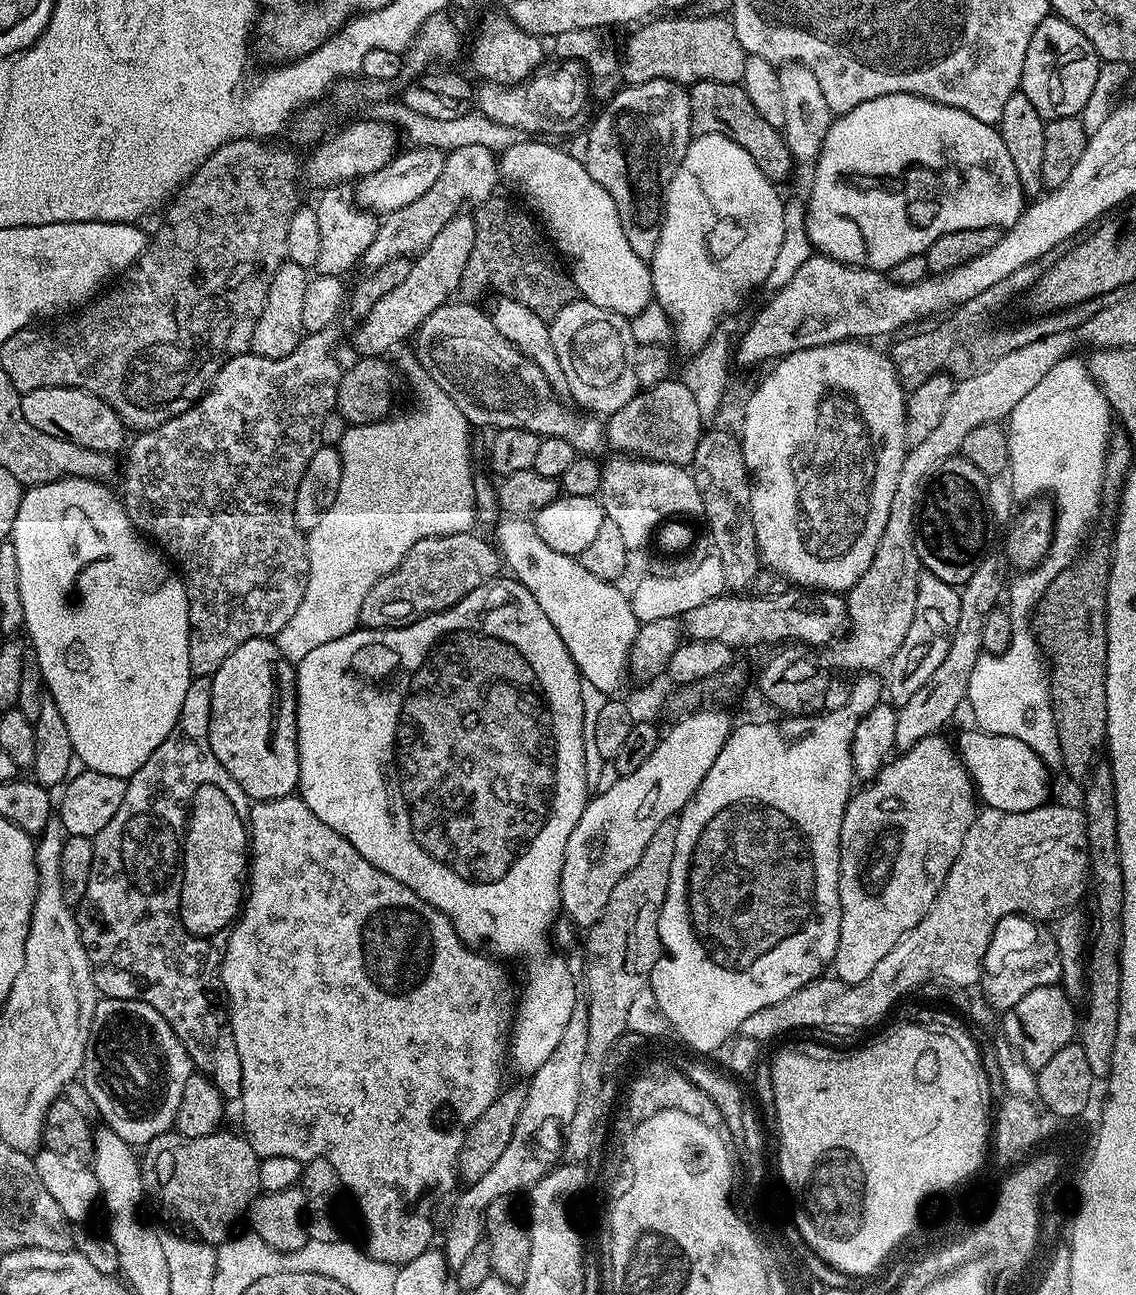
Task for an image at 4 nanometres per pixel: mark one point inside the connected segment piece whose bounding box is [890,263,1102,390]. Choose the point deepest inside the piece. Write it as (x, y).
(964, 344)

